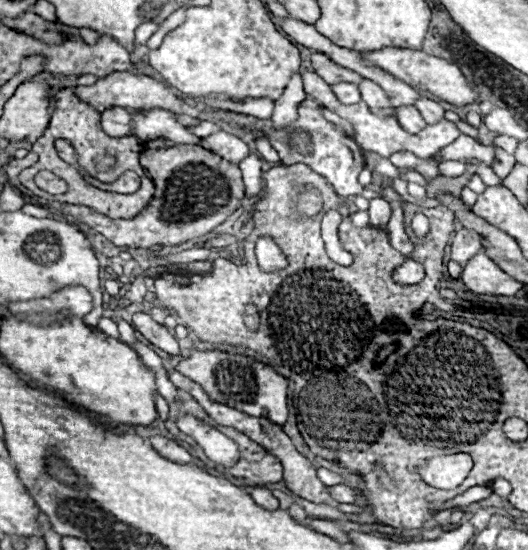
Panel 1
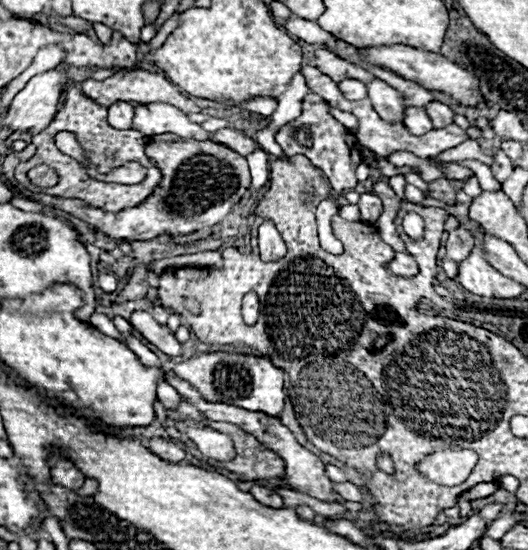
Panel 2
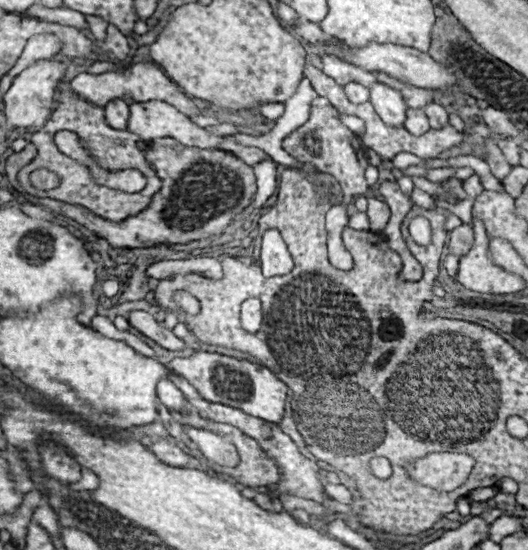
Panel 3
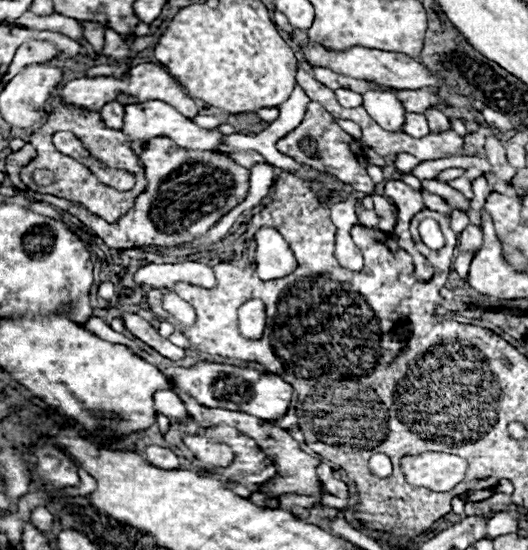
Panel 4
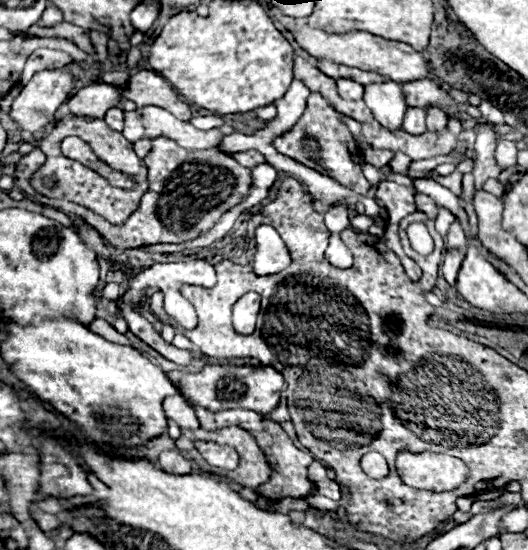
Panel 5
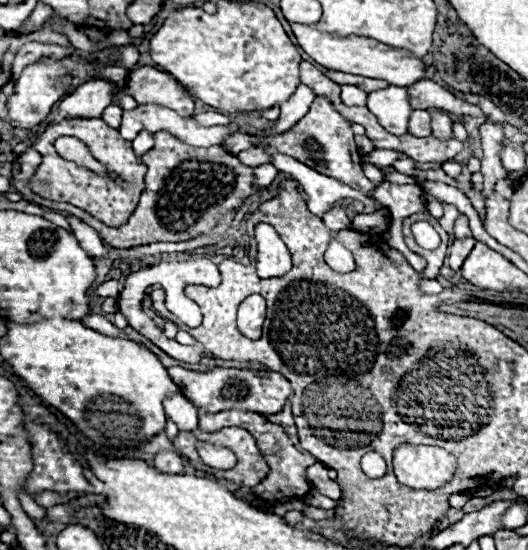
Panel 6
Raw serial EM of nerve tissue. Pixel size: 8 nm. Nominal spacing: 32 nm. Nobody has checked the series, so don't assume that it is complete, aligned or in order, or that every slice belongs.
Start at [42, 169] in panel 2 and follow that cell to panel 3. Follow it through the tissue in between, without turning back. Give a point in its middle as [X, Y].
[45, 180]

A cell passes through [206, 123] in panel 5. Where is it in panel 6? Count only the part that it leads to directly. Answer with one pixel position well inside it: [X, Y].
[209, 119]

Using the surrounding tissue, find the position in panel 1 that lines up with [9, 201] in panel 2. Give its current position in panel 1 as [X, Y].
[20, 208]

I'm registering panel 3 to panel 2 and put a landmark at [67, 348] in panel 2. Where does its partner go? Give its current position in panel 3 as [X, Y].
[70, 352]

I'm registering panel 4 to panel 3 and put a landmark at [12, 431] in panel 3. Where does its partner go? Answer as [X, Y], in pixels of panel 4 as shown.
[9, 434]

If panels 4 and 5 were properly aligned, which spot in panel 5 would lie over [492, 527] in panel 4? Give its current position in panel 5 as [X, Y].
[501, 526]

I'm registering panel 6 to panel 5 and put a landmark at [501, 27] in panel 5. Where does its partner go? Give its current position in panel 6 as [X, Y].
[501, 28]

